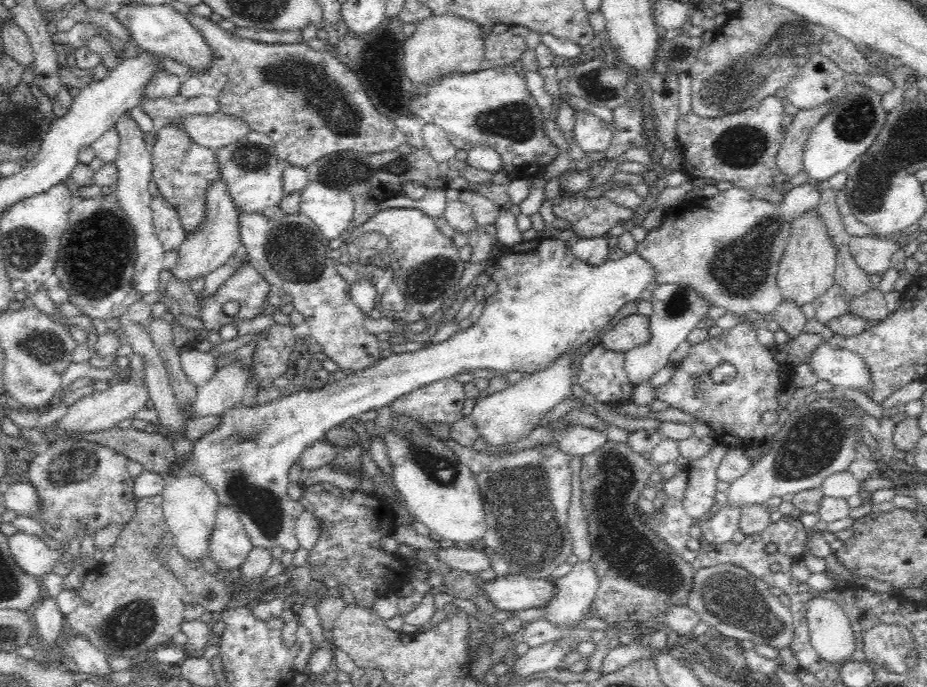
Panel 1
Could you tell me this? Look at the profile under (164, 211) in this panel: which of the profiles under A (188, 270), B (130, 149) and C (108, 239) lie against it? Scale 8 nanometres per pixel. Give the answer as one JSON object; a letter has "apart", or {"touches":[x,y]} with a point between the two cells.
{"A":{"touches":[182,242]},"B":{"touches":[153,227]},"C":"apart"}

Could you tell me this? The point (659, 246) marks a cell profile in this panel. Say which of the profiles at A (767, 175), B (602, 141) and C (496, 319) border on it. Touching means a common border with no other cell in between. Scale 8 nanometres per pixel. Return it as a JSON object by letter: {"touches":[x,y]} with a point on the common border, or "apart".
{"A":{"touches":[747,191]},"B":"apart","C":{"touches":[649,266]}}

